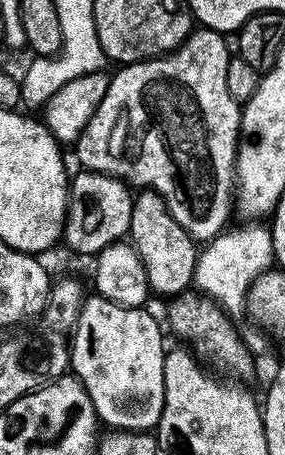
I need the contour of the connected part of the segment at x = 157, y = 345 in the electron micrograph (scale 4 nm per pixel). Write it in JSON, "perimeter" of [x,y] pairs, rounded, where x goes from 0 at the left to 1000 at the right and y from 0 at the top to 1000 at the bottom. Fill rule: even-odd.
{"perimeter":[[[319,646],[319,657],[284,659],[274,697],[253,721],[246,802],[256,822],[295,846],[330,892],[330,905],[375,941],[467,952],[512,952],[551,941],[575,899],[575,793],[568,727],[495,675],[421,675],[361,648]]]}

